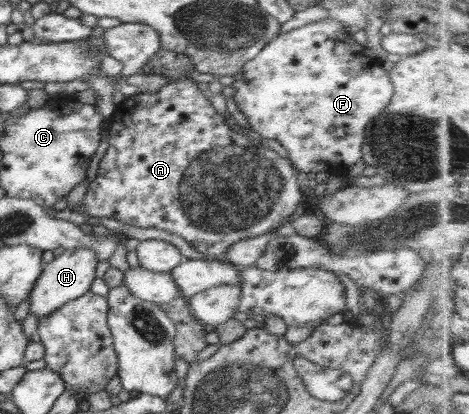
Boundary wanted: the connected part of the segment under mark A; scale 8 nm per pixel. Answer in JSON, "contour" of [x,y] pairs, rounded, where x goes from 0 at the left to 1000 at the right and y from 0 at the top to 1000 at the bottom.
{"contour":[[[341,118],[326,143],[301,167],[301,179],[309,181],[345,181],[360,191],[360,203],[343,208],[330,227],[316,227],[303,217],[294,217],[286,232],[275,232],[269,244],[247,256],[245,273],[235,285],[232,355],[224,362],[224,372],[211,394],[207,428],[194,440],[188,464],[177,476],[177,486],[168,495],[160,495],[156,510],[183,517],[186,522],[203,522],[203,527],[245,527],[267,541],[279,546],[296,546],[296,551],[339,551],[354,556],[365,565],[377,565],[390,572],[416,604],[448,614],[450,618],[480,618],[484,601],[499,585],[569,565],[586,558],[599,541],[612,536],[633,507],[644,488],[646,469],[638,457],[633,423],[638,413],[625,406],[623,394],[601,382],[588,365],[561,348],[539,345],[525,329],[499,319],[482,300],[480,287],[467,278],[446,237],[437,237],[431,210],[424,200],[414,198],[397,181],[399,164],[414,167],[407,138],[399,138],[394,128],[373,130],[352,118]]]}

